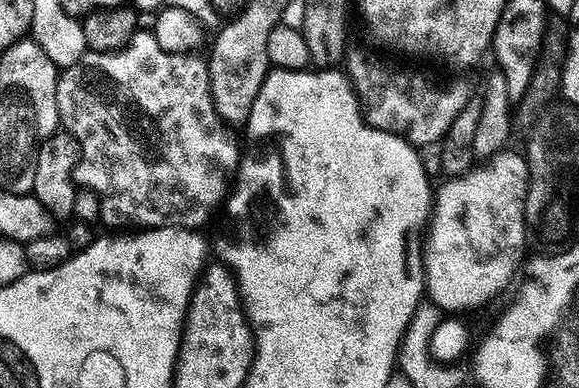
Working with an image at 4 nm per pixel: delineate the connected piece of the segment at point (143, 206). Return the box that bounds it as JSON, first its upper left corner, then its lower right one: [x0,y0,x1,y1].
[56,30,242,229]

